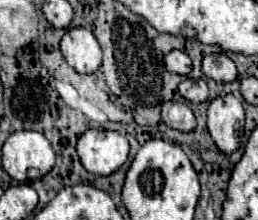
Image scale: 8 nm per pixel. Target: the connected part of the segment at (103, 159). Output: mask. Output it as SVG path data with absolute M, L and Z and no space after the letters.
M87 130L77 140L77 154L85 170L109 176L127 162L129 142L115 130Z

